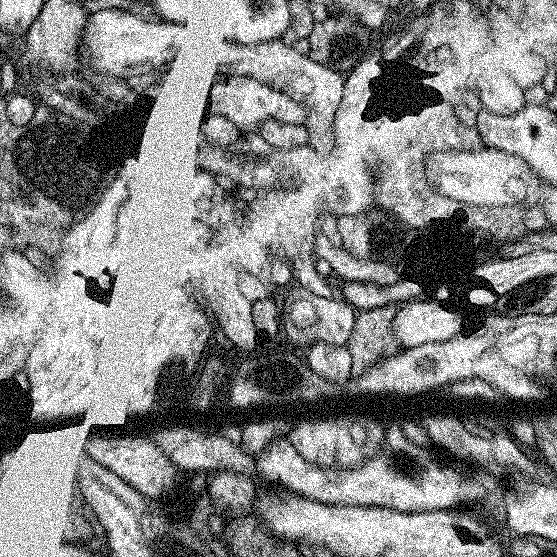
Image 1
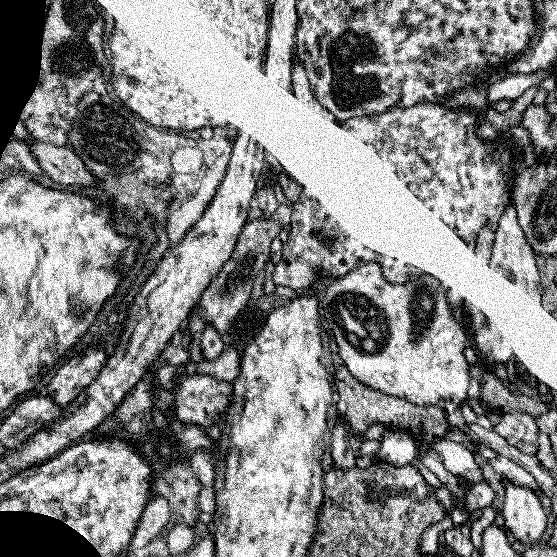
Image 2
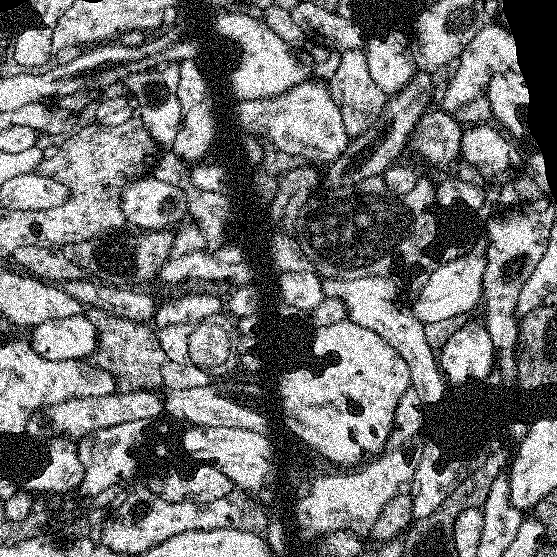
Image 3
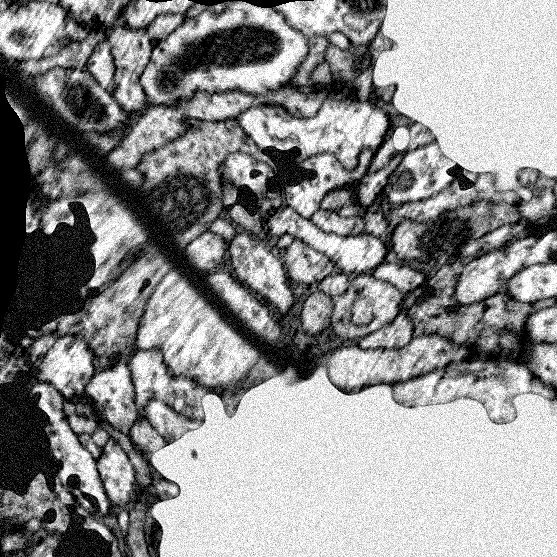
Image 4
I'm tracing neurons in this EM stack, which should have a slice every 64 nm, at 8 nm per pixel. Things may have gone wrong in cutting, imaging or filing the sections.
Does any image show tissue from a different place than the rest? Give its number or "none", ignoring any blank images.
2

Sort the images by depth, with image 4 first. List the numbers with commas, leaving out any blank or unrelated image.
4, 3, 1

